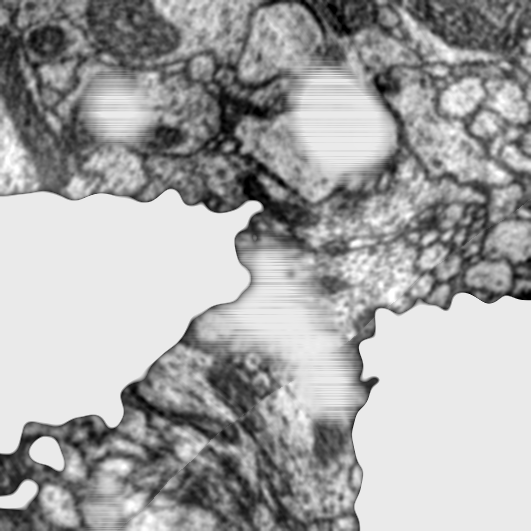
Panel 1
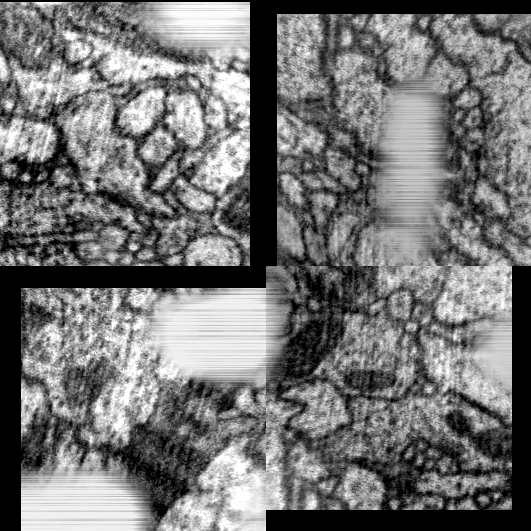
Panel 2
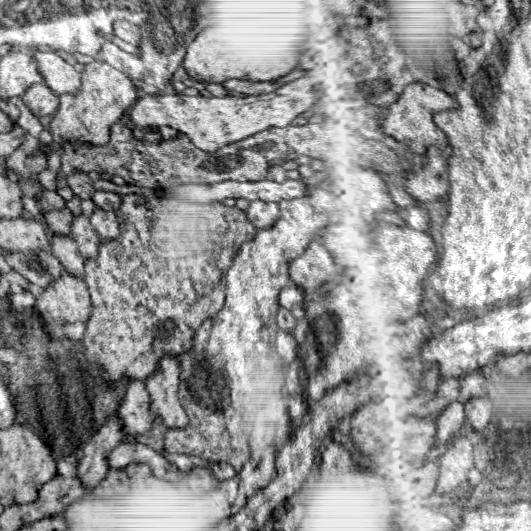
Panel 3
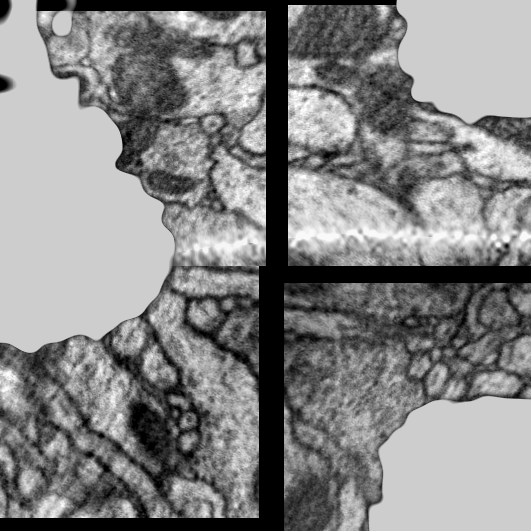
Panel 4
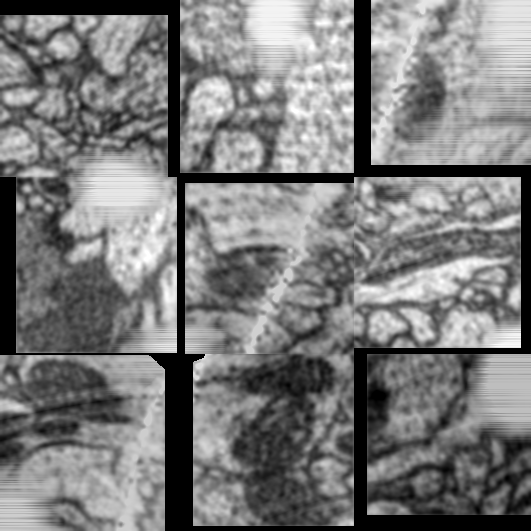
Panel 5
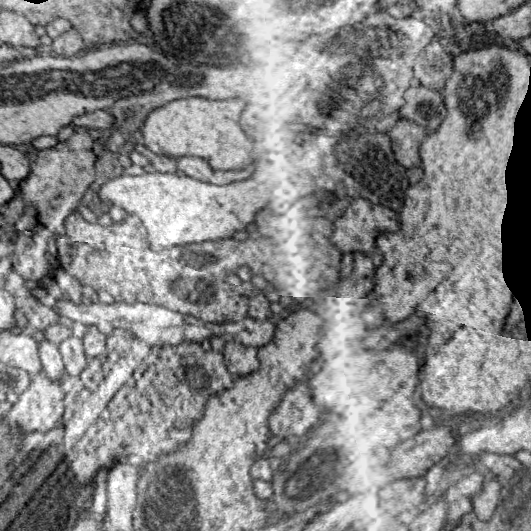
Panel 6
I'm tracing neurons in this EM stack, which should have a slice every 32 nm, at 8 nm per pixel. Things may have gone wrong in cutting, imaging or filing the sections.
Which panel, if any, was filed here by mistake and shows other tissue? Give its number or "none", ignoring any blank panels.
none

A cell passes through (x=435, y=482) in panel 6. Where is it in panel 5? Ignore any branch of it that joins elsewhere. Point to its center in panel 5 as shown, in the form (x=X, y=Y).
(x=499, y=450)

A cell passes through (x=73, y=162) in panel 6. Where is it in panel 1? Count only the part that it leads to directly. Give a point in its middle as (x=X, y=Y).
(x=443, y=144)

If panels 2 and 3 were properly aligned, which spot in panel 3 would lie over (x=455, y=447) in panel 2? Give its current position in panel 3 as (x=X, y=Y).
(x=268, y=163)

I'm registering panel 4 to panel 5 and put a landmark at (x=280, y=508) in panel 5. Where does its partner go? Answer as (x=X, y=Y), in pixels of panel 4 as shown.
(x=127, y=146)

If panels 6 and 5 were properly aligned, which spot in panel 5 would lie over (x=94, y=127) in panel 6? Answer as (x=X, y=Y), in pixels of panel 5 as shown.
(x=496, y=284)

